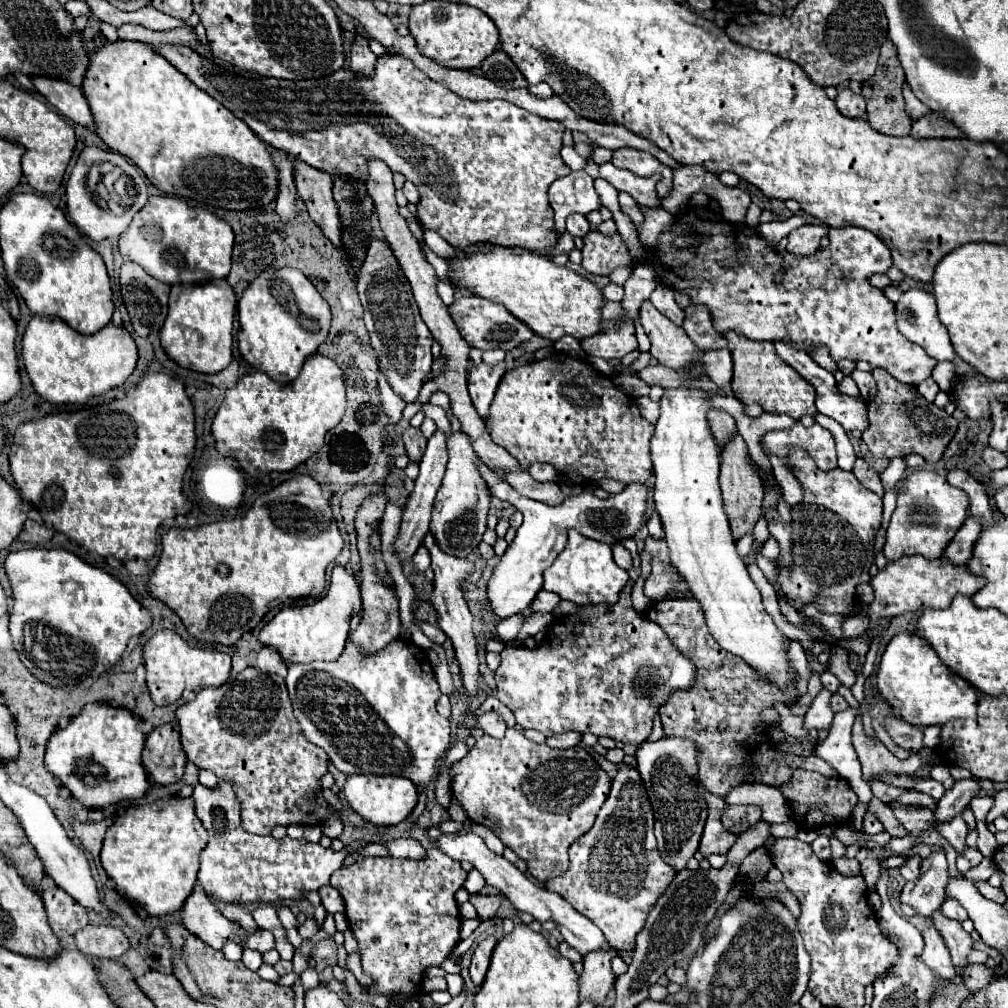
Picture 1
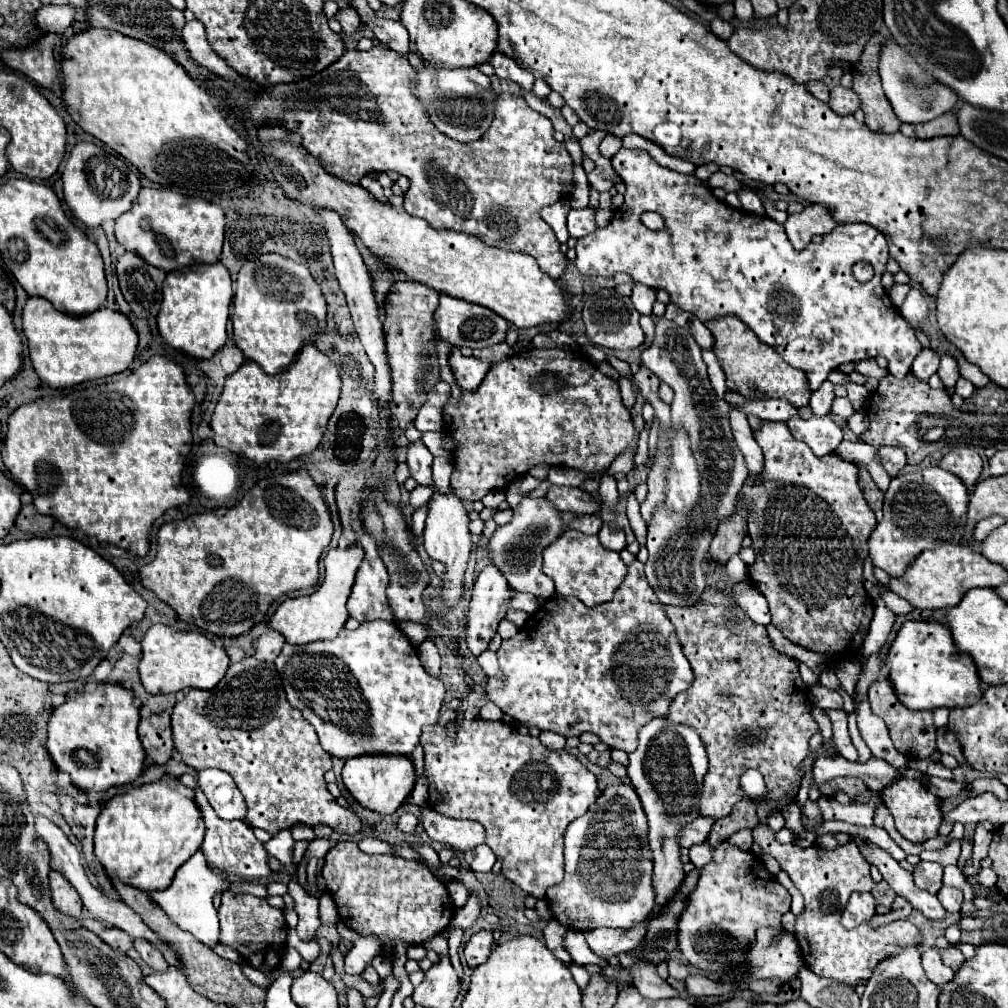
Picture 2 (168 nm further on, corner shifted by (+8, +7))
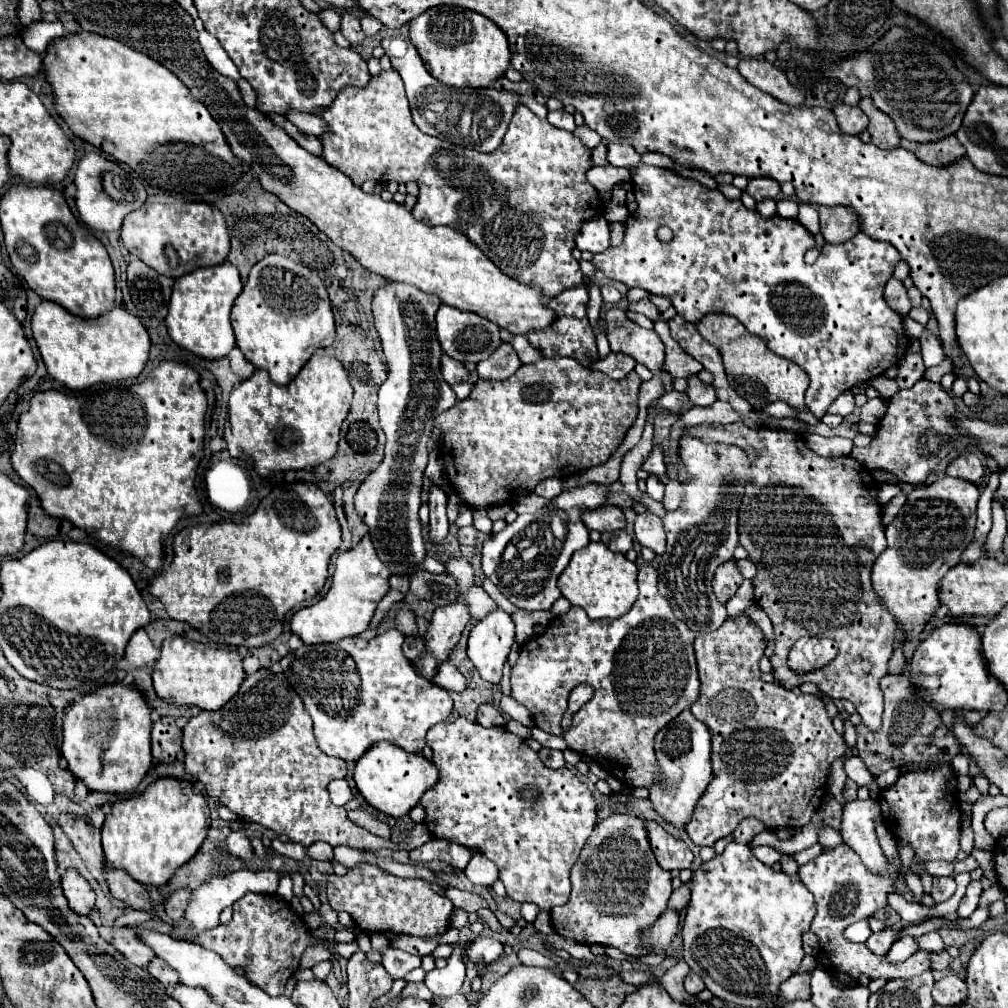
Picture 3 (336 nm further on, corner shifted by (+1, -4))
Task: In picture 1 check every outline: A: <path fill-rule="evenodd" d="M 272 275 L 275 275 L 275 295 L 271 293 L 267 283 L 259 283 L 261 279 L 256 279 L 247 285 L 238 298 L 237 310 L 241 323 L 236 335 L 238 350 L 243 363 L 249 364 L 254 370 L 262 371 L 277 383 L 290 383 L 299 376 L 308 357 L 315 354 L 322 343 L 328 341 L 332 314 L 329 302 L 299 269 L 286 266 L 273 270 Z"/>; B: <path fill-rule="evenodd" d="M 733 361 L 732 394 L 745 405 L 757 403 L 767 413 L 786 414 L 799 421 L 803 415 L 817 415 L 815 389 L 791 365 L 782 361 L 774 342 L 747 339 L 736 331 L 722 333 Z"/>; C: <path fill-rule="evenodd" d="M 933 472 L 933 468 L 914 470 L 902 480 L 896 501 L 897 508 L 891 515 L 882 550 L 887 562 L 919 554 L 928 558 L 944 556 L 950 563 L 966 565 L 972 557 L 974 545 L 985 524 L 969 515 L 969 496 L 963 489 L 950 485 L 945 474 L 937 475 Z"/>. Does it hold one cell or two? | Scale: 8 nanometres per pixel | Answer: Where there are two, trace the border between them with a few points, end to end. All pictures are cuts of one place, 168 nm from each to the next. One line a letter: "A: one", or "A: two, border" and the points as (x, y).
A: one
B: one
C: two, border (969, 515), (945, 546), (942, 552), (943, 555)

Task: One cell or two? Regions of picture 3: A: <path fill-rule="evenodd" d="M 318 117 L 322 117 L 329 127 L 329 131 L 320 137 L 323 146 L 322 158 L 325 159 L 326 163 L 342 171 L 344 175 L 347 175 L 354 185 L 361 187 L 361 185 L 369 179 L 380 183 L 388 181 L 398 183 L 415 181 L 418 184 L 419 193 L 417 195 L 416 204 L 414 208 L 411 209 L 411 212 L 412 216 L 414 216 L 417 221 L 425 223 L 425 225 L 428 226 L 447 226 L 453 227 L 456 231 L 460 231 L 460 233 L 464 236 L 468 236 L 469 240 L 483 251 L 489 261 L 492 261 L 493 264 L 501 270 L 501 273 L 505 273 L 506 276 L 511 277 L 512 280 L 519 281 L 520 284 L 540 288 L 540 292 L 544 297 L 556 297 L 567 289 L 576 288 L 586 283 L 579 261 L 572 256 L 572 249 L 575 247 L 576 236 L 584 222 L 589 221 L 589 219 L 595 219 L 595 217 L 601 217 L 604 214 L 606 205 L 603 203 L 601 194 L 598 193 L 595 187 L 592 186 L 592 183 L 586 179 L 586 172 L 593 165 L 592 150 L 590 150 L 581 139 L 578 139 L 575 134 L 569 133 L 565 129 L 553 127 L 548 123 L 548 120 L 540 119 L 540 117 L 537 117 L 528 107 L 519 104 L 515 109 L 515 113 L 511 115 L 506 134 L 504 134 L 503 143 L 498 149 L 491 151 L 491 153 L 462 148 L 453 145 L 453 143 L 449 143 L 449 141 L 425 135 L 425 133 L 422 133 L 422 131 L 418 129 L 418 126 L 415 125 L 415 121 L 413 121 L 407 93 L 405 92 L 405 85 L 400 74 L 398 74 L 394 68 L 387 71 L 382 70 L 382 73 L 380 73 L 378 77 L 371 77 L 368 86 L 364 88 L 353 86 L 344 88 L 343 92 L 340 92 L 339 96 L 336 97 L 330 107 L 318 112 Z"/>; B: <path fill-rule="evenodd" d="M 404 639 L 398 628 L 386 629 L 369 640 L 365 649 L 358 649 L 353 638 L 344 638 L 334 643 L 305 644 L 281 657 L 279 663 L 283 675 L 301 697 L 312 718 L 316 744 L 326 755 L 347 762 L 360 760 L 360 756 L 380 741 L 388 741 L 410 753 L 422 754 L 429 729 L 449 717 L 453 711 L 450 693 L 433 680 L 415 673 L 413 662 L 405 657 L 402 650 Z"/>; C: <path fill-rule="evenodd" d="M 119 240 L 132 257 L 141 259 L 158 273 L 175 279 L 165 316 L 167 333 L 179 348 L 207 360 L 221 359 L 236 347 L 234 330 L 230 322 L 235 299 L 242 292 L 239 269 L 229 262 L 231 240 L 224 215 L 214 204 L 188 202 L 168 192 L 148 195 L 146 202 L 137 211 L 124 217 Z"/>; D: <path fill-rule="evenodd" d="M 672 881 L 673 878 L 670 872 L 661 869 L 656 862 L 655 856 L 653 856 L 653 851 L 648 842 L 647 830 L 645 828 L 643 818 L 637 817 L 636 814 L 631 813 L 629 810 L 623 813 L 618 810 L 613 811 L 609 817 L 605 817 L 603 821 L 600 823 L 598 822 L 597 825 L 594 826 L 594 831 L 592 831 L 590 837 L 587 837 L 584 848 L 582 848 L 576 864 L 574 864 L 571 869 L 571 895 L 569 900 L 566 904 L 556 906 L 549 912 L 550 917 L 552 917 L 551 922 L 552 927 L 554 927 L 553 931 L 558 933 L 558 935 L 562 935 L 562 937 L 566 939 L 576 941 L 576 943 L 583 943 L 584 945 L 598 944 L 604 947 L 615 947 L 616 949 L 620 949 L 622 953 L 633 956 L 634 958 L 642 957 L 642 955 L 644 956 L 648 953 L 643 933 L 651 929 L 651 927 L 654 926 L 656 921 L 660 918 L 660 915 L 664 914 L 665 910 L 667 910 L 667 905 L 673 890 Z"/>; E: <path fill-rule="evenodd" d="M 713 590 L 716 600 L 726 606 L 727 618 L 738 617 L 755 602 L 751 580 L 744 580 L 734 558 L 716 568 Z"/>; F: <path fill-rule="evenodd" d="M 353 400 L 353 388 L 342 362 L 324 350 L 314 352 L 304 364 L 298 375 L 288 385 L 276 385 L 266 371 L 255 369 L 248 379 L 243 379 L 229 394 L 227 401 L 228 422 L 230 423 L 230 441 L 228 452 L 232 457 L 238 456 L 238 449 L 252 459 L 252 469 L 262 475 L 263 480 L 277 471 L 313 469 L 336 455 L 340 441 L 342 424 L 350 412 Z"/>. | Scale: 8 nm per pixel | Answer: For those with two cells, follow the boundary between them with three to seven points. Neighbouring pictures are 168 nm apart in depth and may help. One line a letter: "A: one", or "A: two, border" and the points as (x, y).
A: one
B: one
C: two, border (227, 259), (218, 264), (193, 268), (175, 280)
D: one
E: two, border (745, 580), (736, 589), (726, 605)
F: one

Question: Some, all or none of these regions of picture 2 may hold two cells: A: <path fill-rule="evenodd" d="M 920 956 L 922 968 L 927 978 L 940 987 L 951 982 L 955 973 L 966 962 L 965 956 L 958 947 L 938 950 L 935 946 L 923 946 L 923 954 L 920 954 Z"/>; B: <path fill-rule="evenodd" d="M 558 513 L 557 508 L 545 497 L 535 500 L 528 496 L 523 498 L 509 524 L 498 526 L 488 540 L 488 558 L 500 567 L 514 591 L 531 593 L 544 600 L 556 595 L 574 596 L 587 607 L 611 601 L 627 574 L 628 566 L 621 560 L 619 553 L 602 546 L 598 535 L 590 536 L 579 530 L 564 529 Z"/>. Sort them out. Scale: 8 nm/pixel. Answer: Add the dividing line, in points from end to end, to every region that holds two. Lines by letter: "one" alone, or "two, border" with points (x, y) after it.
A: two, border (940, 950), (941, 960), (955, 972)
B: two, border (564, 529), (541, 551), (541, 570), (553, 583), (556, 594)

